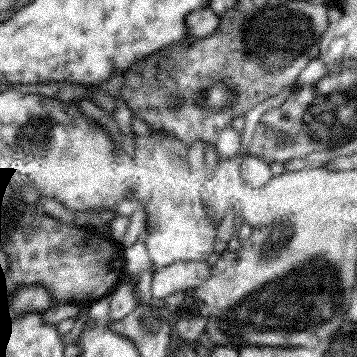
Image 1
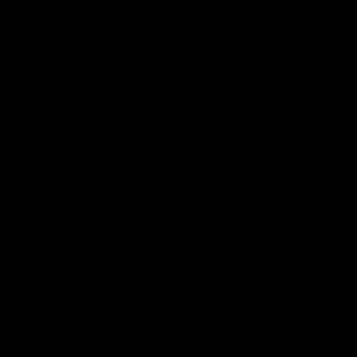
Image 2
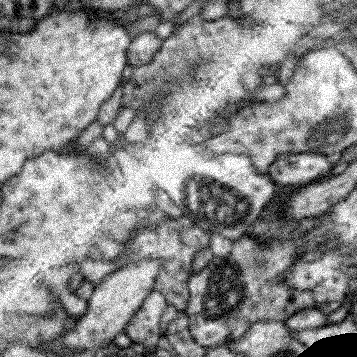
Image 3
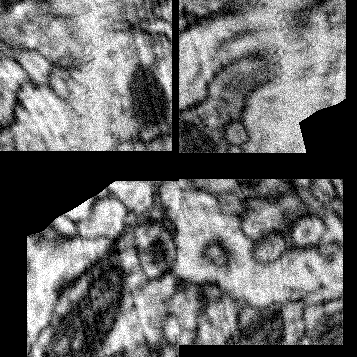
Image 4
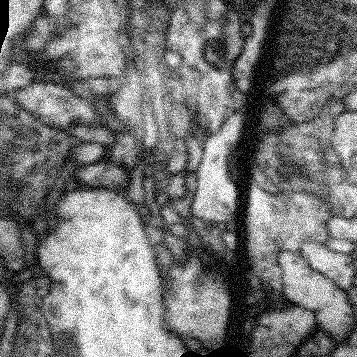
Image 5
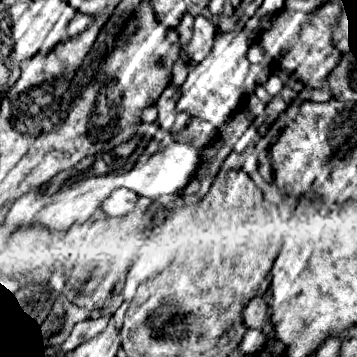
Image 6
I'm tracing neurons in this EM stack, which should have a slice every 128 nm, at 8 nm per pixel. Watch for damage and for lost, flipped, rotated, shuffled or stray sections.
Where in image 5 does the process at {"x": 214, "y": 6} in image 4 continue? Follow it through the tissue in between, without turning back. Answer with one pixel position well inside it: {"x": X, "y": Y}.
{"x": 303, "y": 286}

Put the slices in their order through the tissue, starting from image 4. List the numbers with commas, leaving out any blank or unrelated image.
4, 1, 6, 3, 5

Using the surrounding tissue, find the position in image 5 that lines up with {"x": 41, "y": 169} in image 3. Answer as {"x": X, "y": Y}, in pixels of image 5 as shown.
{"x": 164, "y": 305}

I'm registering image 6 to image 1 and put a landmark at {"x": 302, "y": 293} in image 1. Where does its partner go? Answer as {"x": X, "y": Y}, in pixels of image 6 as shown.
{"x": 55, "y": 104}

